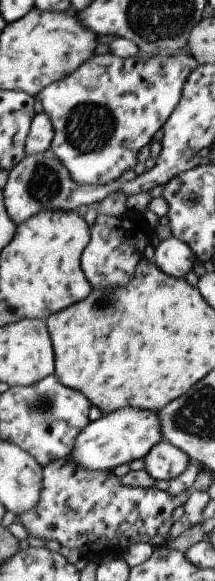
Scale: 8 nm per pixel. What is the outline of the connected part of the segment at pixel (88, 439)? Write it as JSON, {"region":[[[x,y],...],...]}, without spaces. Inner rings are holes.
{"region":[[[124,407],[100,417],[89,423],[74,439],[73,449],[68,458],[79,467],[101,471],[112,471],[116,466],[132,462],[143,456],[156,443],[163,440],[161,424],[156,412],[134,407]]]}

